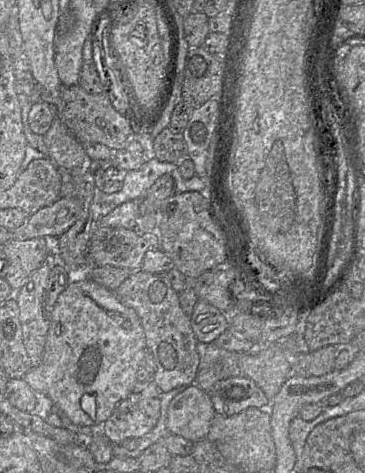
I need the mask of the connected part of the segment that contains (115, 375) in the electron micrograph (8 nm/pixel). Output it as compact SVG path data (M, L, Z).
M75 276L50 310L50 322L40 364L23 377L40 397L46 397L77 426L100 427L117 405L131 394L146 352L144 329L136 311L122 304L114 291L85 276Z

